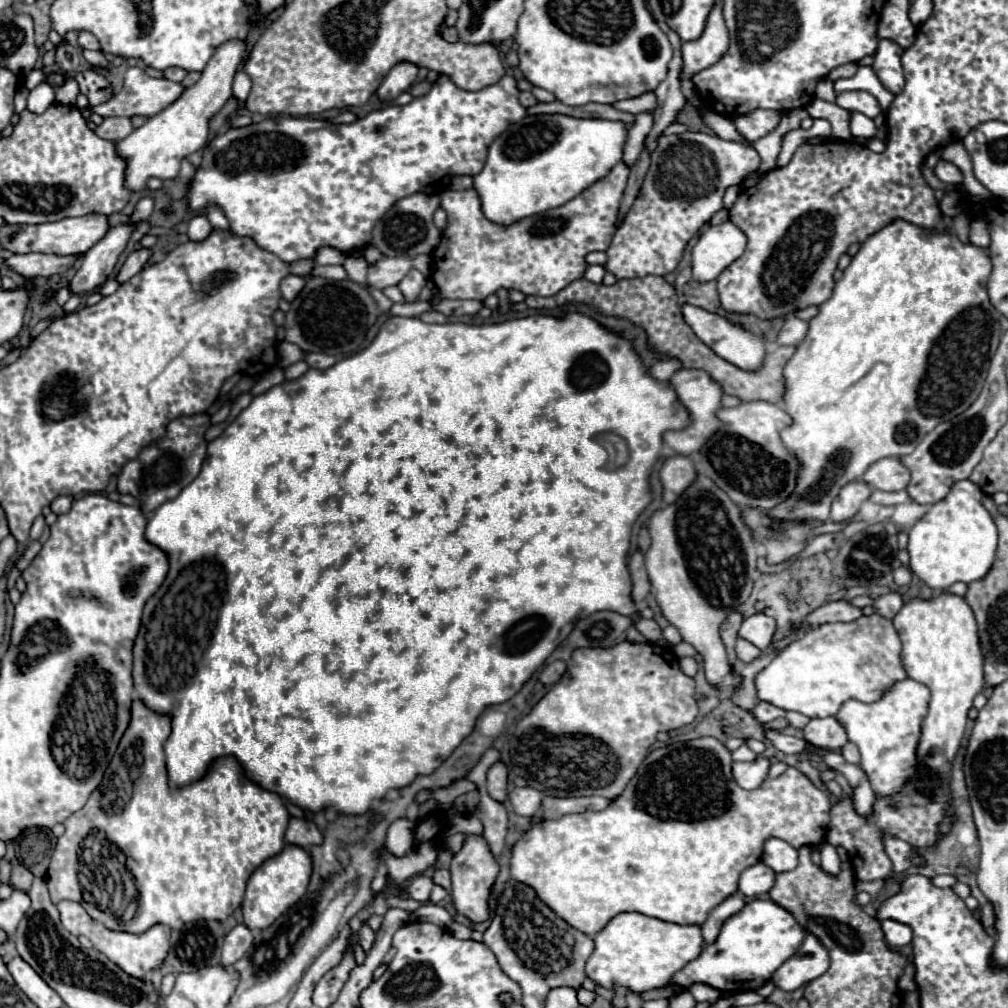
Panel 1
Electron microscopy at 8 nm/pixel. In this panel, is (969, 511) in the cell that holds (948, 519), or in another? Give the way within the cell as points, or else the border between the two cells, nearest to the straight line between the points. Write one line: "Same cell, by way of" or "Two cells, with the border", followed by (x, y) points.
Same cell, by way of (960, 519)

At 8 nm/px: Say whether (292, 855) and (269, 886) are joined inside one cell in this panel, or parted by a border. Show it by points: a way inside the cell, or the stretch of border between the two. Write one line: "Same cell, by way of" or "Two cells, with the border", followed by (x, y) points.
Same cell, by way of (278, 891)

